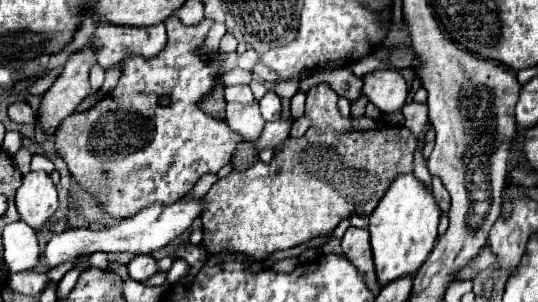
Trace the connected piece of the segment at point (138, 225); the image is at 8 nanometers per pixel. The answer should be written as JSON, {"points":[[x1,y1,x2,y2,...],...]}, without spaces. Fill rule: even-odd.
{"points":[[181,198,173,204,153,204,153,206,145,206,143,210,139,210,135,216,129,216,125,220,121,220,117,226,105,228,105,230,89,230,89,228,67,228,61,234,55,234,49,244,45,246,45,258,43,262,53,268,61,262,73,260,77,256,83,254,91,254,91,252,131,252,131,254,151,254,153,250,159,250,163,246,167,246,171,240,175,240,179,234,183,234,197,216,201,216,203,212,203,198]]}

